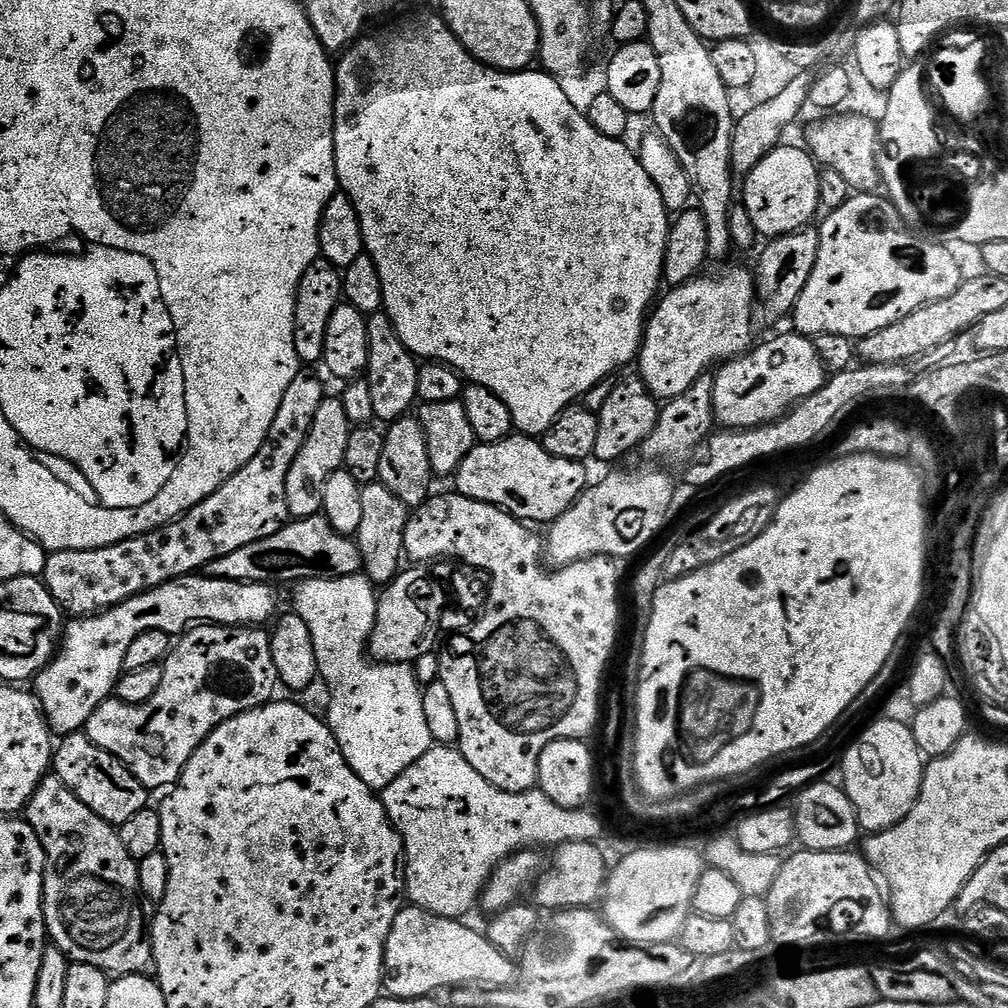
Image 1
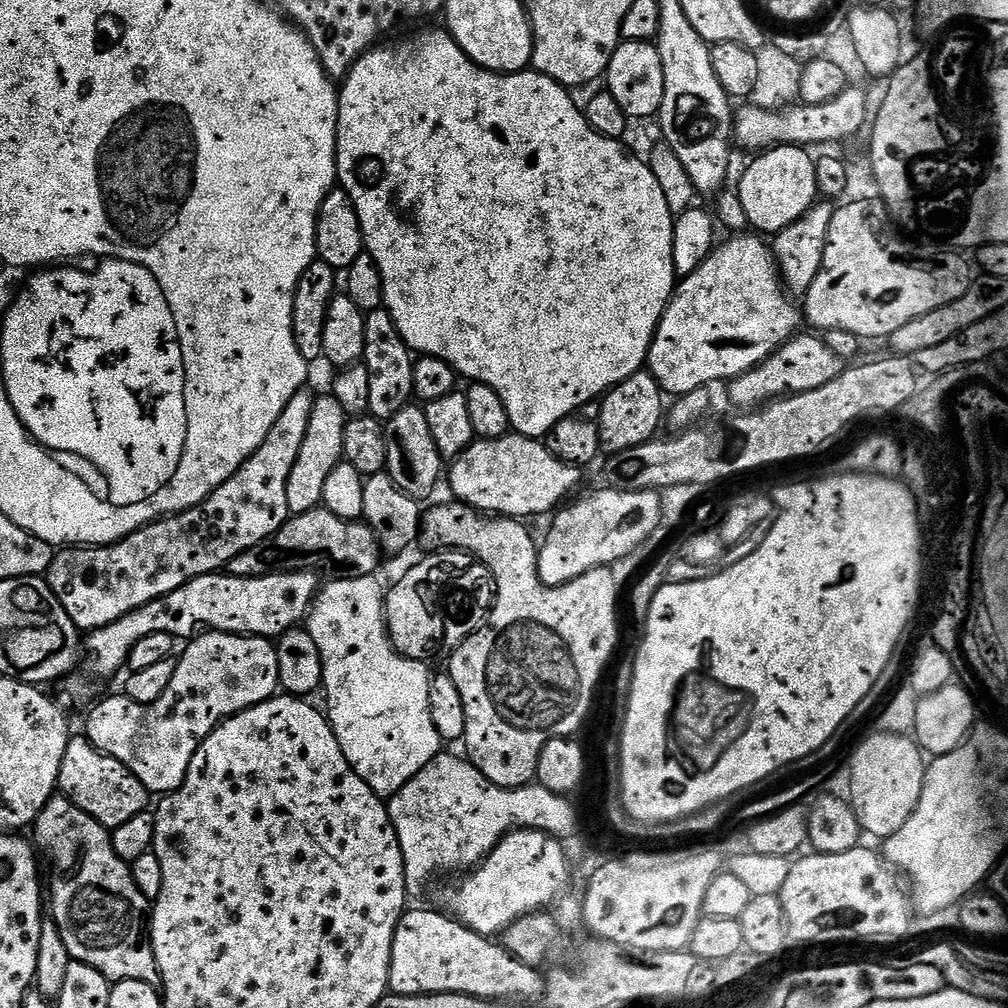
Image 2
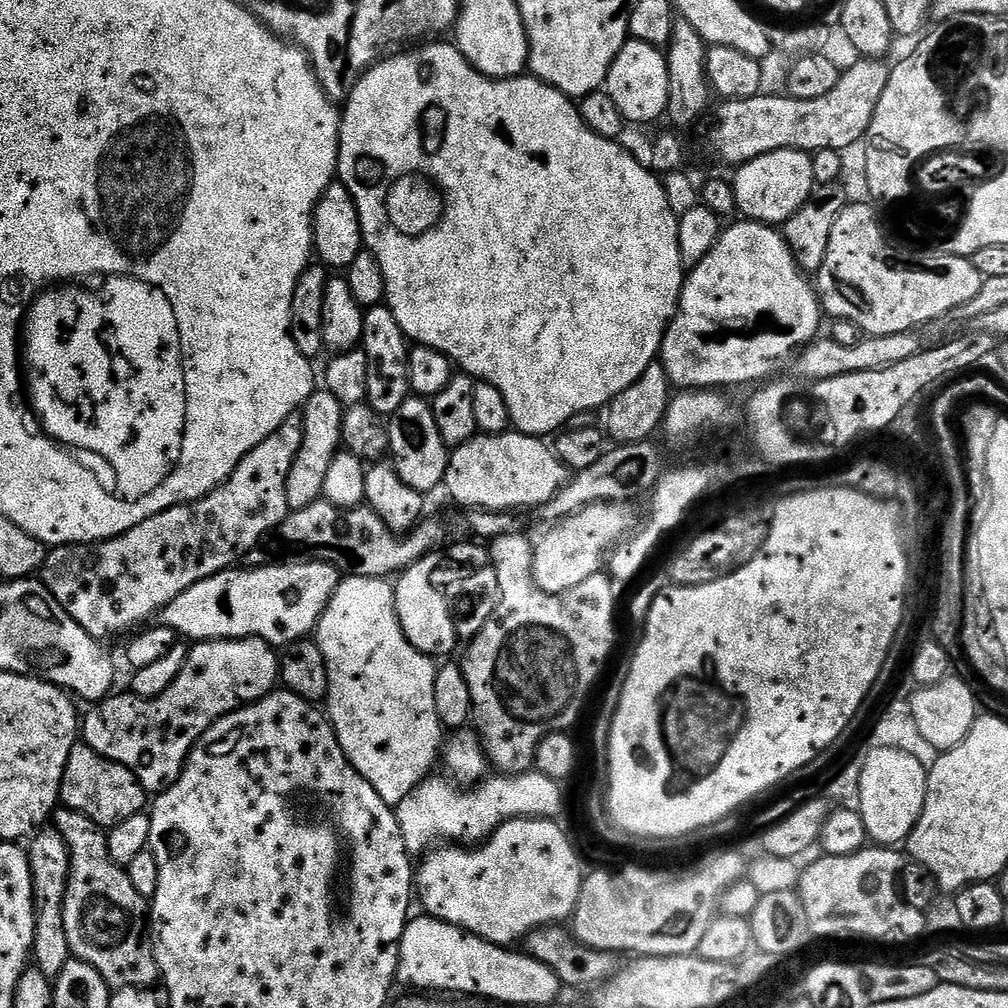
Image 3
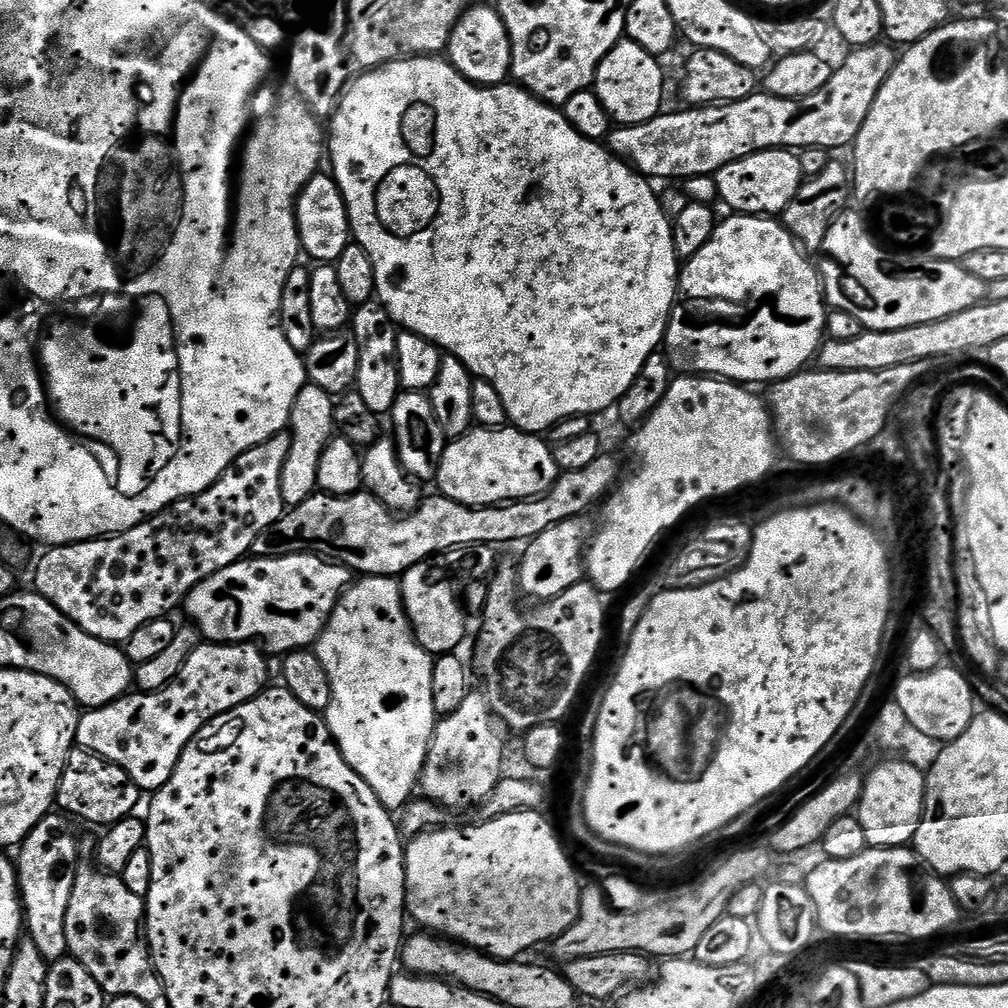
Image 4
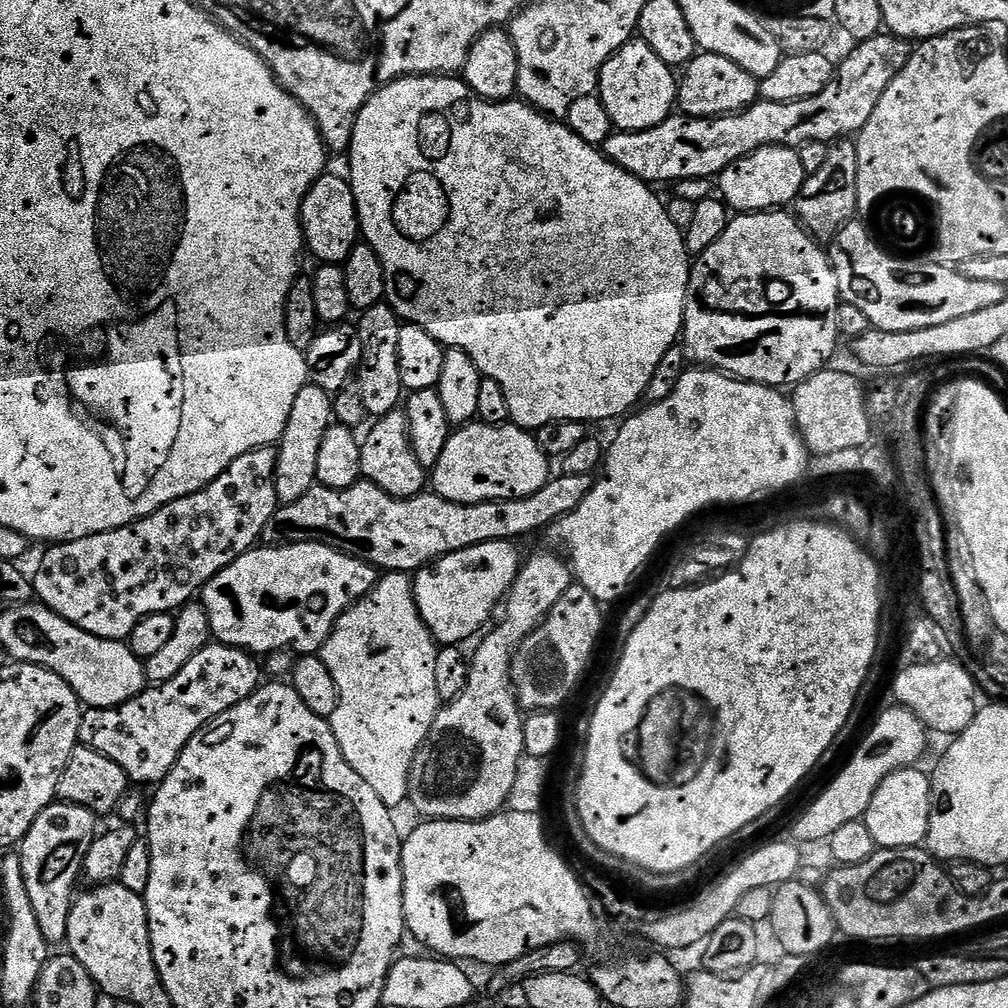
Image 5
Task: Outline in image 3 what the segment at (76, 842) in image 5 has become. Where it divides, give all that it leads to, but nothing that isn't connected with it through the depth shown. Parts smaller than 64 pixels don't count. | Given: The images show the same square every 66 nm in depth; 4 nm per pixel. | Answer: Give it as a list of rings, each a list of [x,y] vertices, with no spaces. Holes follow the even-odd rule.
[[[40,830],[35,833],[32,845],[27,845],[30,874],[32,875],[32,901],[36,907],[36,929],[31,959],[38,970],[49,978],[62,974],[62,966],[72,956],[70,942],[66,938],[62,910],[64,909],[64,884],[68,881],[68,850],[59,832]]]

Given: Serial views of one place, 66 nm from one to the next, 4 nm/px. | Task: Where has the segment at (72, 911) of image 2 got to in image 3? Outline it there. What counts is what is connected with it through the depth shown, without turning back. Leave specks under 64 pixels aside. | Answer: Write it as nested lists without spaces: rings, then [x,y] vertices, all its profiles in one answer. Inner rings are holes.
[[[63,806],[57,807],[55,820],[55,831],[64,839],[64,846],[68,850],[68,881],[64,884],[62,918],[72,956],[94,966],[94,970],[98,970],[113,989],[151,989],[152,983],[161,979],[161,974],[160,967],[156,965],[156,955],[152,953],[149,901],[144,900],[138,890],[134,890],[134,882],[130,882],[127,871],[110,858],[105,829],[90,818]]]

